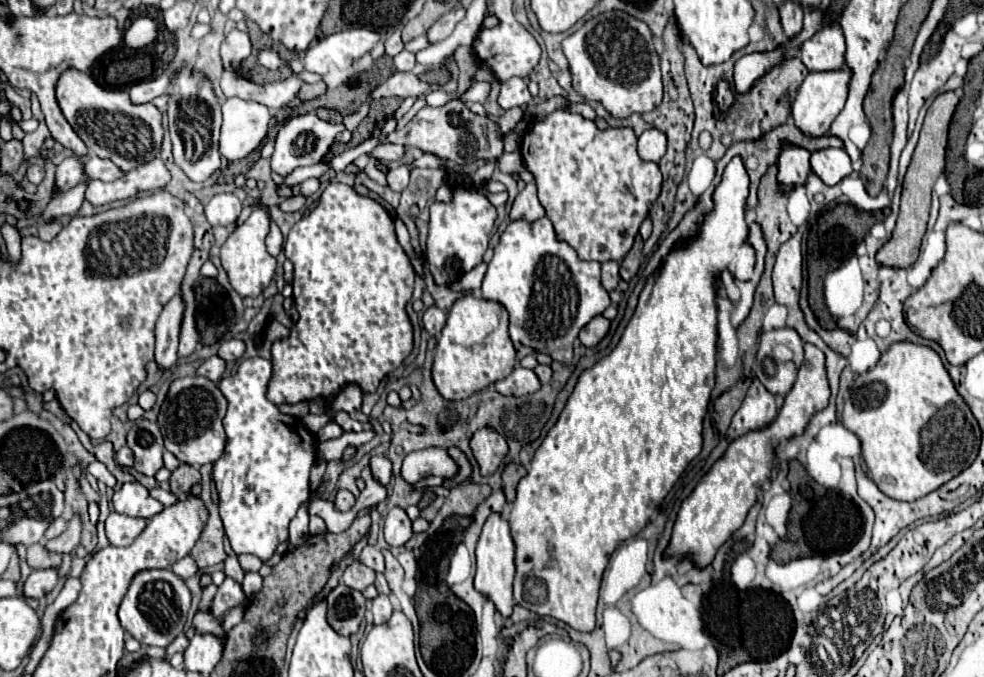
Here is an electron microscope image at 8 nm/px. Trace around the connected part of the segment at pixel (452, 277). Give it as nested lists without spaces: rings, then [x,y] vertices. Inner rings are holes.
[[[469,185],[453,187],[453,199],[449,203],[433,203],[429,215],[427,235],[427,265],[437,285],[451,285],[463,273],[471,271],[483,261],[483,253],[489,247],[489,231],[497,219],[497,209],[477,189]]]

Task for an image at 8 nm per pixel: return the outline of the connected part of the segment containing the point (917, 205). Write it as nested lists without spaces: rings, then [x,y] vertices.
[[[955,91],[943,93],[939,95],[933,105],[927,109],[923,127],[921,127],[921,135],[913,153],[913,159],[909,163],[909,169],[905,173],[903,179],[903,191],[901,191],[901,211],[897,217],[897,225],[893,229],[893,235],[889,241],[883,243],[883,247],[877,251],[875,261],[879,265],[885,267],[897,267],[897,269],[905,269],[909,265],[915,263],[917,255],[919,255],[919,245],[927,227],[927,219],[929,219],[929,205],[931,205],[931,189],[933,183],[939,175],[943,175],[945,171],[945,145],[947,145],[947,129],[953,117],[953,111],[959,103],[959,95]]]

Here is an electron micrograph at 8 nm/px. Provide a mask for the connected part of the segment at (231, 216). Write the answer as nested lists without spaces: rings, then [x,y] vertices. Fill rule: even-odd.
[[[219,193],[205,205],[205,217],[207,221],[215,225],[231,225],[241,215],[241,201],[233,193]]]

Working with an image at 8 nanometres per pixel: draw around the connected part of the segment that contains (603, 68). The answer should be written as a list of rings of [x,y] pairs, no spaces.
[[[607,11],[589,19],[579,31],[561,41],[561,49],[569,61],[577,93],[589,101],[599,101],[613,117],[625,119],[633,113],[647,113],[661,103],[659,55],[653,47],[651,31],[625,11]]]

